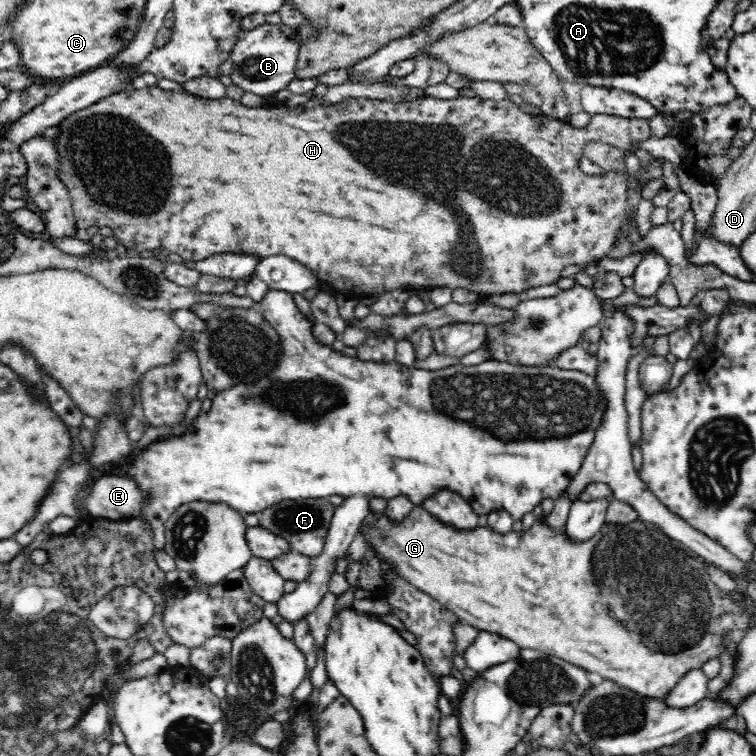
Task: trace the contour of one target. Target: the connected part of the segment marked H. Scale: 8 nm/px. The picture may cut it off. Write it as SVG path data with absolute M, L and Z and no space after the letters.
M146 87L109 95L89 108L74 112L60 124L57 149L61 162L58 176L70 192L77 227L108 226L126 249L154 252L162 246L183 262L234 252L262 257L284 254L310 268L319 282L330 286L341 297L347 292L385 293L398 287L418 289L422 286L464 288L484 296L521 295L530 288L557 284L562 278L560 272L566 266L592 264L607 256L616 242L618 228L626 220L629 186L620 173L607 171L604 178L585 174L579 167L580 158L590 141L606 142L606 126L649 124L648 119L594 114L586 128L573 128L565 120L524 114L509 99L492 101L481 97L465 98L462 94L454 100L425 96L399 103L382 97L349 98L345 103L326 109L318 105L323 98L309 95L309 99L304 108L288 108L288 104L281 102L278 106L246 108L240 101L228 97L207 100L182 91L166 92Z

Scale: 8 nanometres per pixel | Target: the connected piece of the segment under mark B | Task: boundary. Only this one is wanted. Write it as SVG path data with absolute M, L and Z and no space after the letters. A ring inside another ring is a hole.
M262 23L258 28L245 31L234 44L229 59L232 61L230 79L244 93L252 93L259 97L274 96L288 87L295 80L295 68L299 56L300 45L291 38L284 25Z

